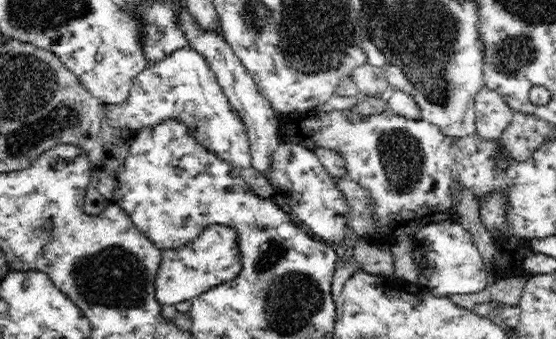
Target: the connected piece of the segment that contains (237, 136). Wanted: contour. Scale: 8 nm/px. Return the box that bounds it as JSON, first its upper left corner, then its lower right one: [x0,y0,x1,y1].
[102,46,251,170]

